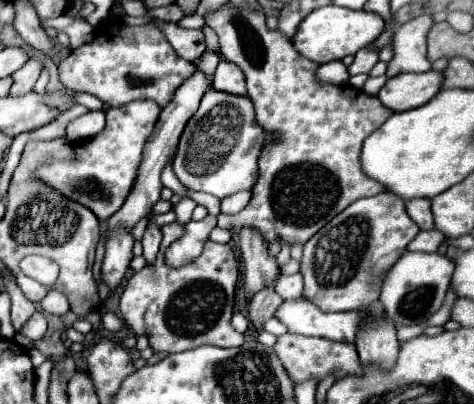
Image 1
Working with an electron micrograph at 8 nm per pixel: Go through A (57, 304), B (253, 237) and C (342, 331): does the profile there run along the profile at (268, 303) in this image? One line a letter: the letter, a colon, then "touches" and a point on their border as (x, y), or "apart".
A: apart
B: touches (260, 290)
C: touches (277, 308)

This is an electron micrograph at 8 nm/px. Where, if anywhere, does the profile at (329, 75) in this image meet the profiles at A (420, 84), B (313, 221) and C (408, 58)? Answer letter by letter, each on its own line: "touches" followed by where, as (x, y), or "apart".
A: apart
B: touches (326, 83)
C: apart

